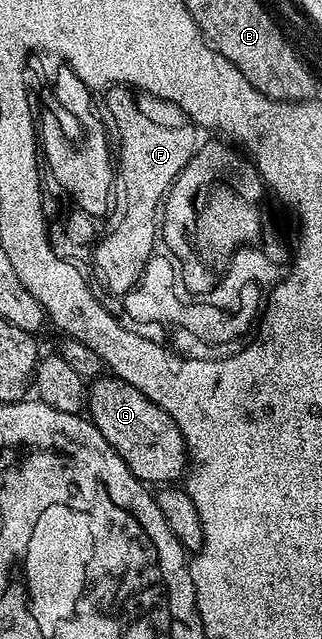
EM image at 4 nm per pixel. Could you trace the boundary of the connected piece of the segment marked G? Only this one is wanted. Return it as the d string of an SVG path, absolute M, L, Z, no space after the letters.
M102 375L87 389L87 416L111 443L111 447L127 463L138 481L149 487L165 487L186 476L185 440L171 415L147 399L131 383L112 375Z

